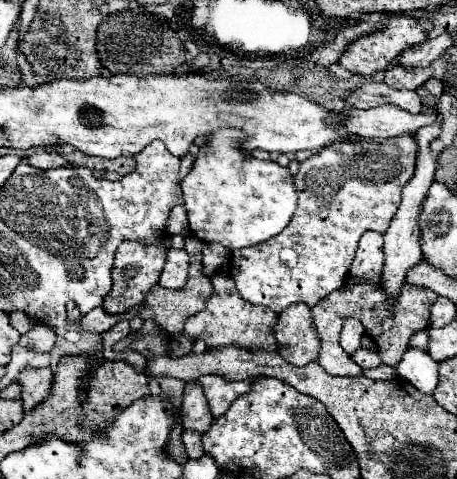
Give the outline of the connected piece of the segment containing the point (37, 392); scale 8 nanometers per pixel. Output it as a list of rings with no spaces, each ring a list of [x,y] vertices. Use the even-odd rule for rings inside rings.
[[[25,369],[19,373],[17,381],[21,383],[21,401],[25,413],[31,413],[37,405],[41,405],[53,387],[53,371],[45,369]]]

